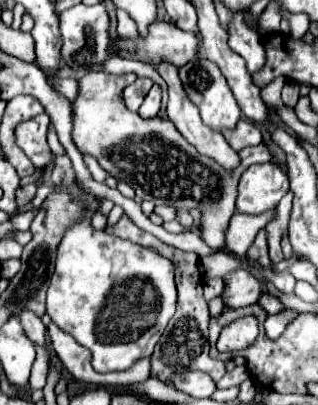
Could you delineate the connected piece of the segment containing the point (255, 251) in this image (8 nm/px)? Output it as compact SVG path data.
M261 229L261 231L257 233L257 237L255 237L253 245L249 247L247 255L253 257L255 261L259 261L259 263L265 265L265 267L271 265L271 259L269 259L269 255L267 255L267 231L265 231L265 229Z

